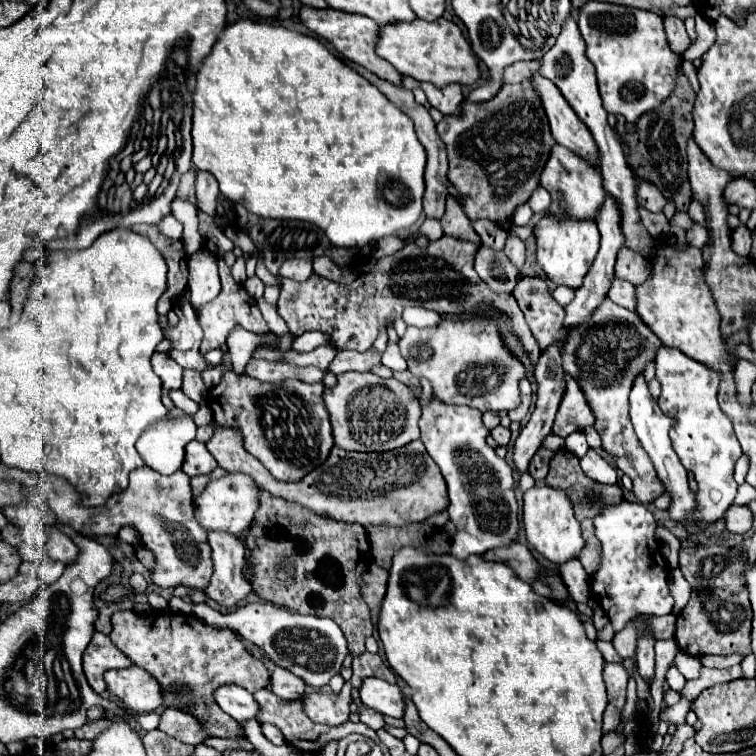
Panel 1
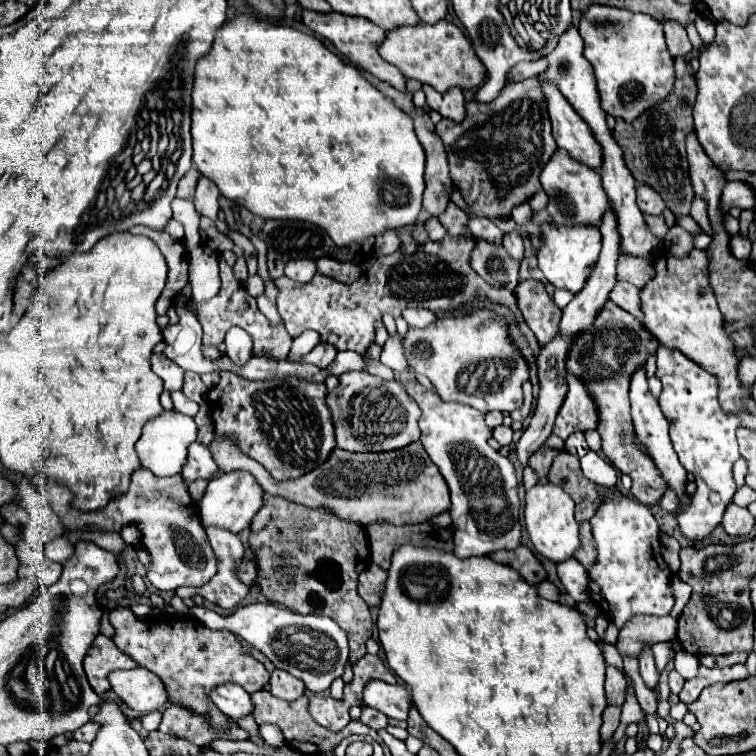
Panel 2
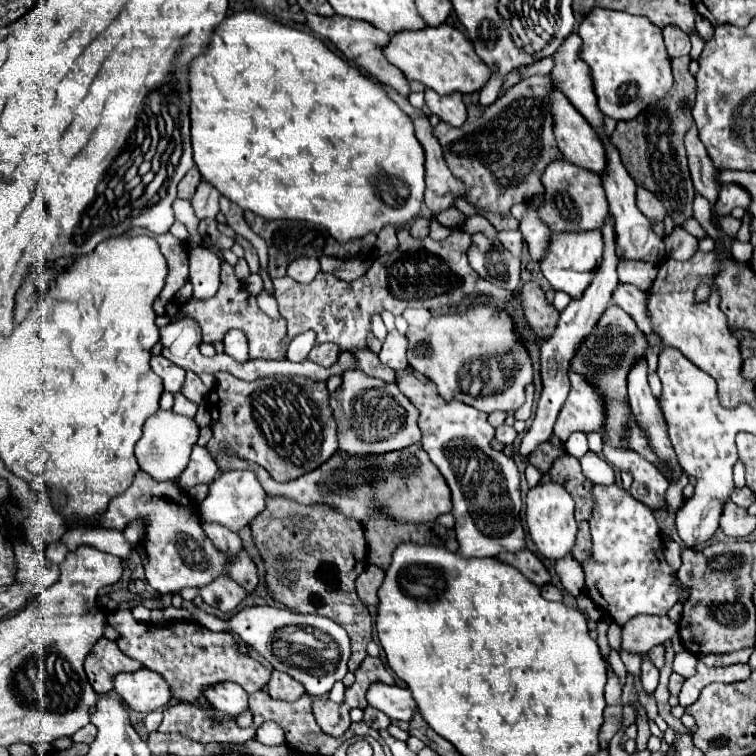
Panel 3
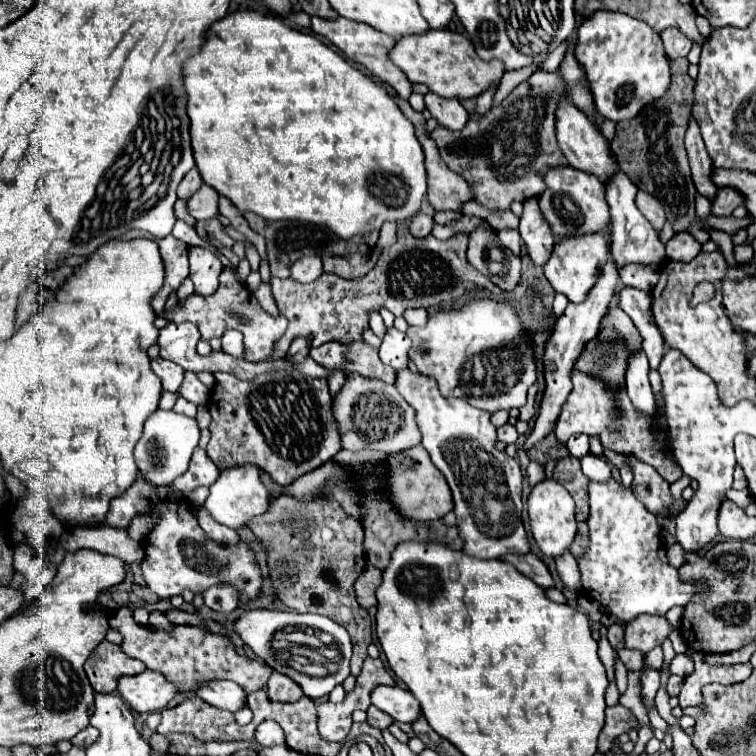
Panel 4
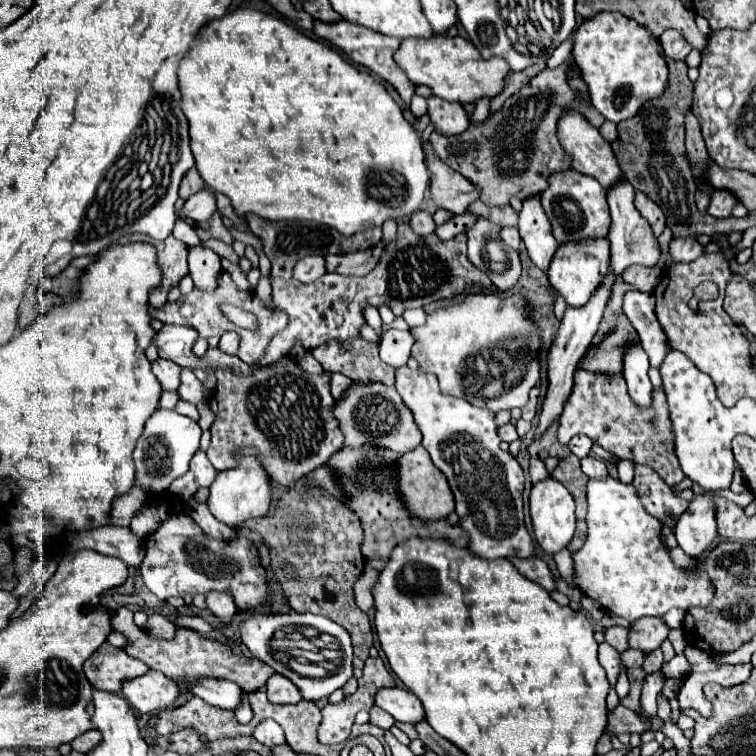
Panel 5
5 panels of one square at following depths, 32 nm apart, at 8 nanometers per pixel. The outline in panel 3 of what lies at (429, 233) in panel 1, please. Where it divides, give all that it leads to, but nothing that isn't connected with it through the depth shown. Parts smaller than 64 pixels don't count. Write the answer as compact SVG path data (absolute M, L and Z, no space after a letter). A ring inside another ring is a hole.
M430 218L430 238L434 238L434 240L444 240L448 234L450 234L448 228L444 228L442 224L438 224L436 218Z

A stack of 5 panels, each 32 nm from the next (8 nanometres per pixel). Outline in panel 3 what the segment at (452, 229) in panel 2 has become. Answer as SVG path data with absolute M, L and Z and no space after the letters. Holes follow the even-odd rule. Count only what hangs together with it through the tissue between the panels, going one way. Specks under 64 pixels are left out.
M450 208L450 210L442 212L442 214L438 214L436 220L438 220L442 226L446 226L446 228L454 228L454 226L460 226L460 224L466 220L466 216L464 216L458 208Z

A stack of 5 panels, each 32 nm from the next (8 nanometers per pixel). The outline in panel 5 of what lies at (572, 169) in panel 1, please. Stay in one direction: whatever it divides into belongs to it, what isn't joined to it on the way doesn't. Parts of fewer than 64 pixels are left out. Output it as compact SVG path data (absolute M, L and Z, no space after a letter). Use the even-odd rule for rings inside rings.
M572 168L554 172L548 176L548 188L540 194L540 200L558 242L576 242L598 236L604 238L608 234L610 212L606 204L606 190L602 190L594 178L586 178L586 174L582 176Z

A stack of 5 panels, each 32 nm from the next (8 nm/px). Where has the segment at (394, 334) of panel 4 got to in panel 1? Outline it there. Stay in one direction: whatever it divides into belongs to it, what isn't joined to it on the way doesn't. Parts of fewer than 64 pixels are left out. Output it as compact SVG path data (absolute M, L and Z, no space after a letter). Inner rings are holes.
M388 344L386 352L382 354L382 364L388 366L390 370L406 370L406 360L400 356L400 350L398 350L398 344Z

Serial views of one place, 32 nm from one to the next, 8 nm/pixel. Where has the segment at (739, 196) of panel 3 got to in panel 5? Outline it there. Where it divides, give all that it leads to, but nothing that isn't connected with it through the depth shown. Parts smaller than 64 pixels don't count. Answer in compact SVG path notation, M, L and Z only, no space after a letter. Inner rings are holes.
M716 190L712 194L712 200L710 200L710 208L708 208L708 214L712 214L714 218L728 218L732 214L732 208L736 206L738 202L734 202L734 194L726 192L726 190Z

